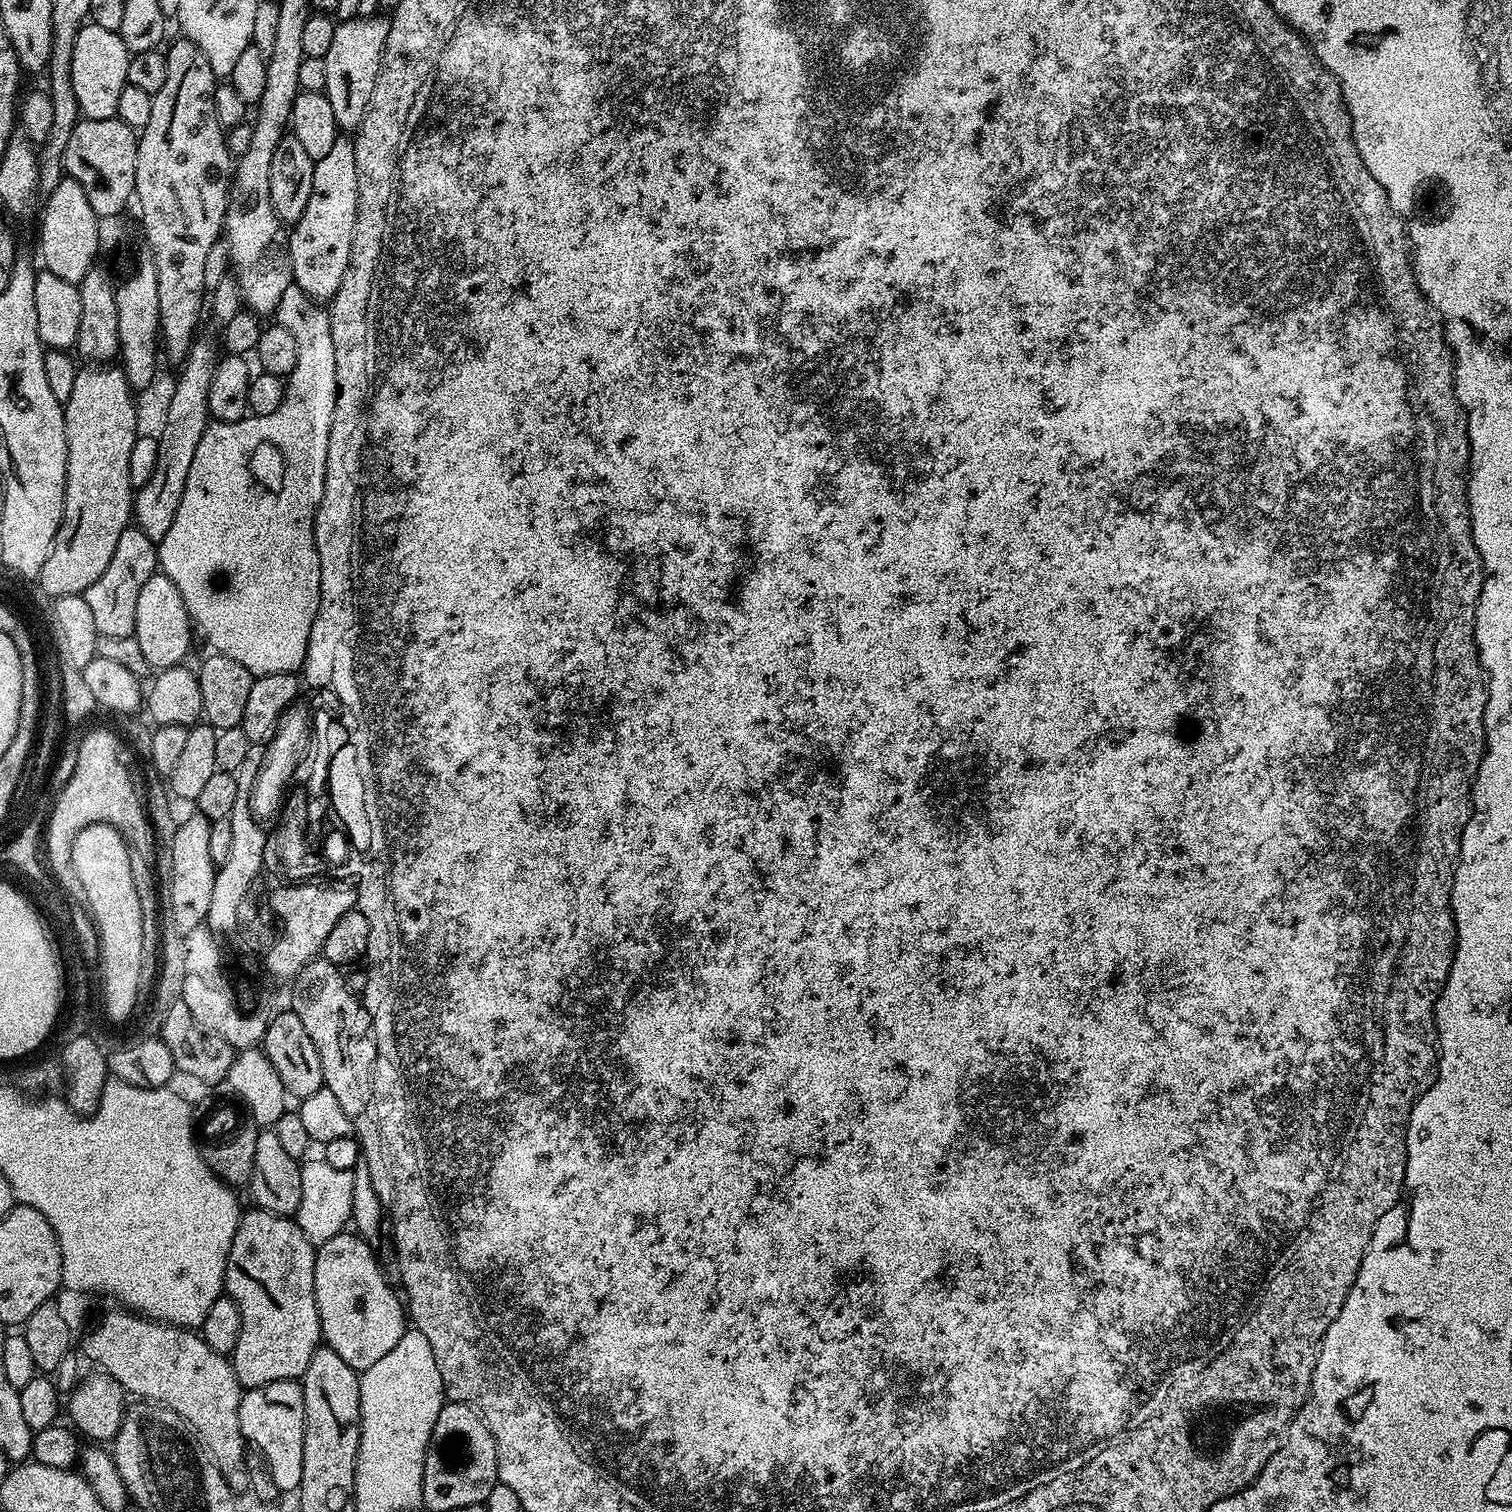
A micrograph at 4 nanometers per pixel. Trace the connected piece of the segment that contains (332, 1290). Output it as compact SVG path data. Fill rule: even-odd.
M348 1230L316 1248L314 1294L320 1315L320 1335L346 1366L357 1370L374 1366L378 1358L390 1354L406 1331L405 1305L400 1305L401 1297L398 1292L396 1297L395 1290L388 1285L372 1248L369 1241Z

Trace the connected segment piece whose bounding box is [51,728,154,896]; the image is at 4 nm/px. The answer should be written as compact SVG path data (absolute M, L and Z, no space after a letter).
M92 728L86 731L88 740L84 740L80 751L79 768L76 776L64 792L59 808L56 808L55 820L52 820L51 852L52 861L60 877L75 891L83 896L84 891L72 869L72 843L74 838L86 826L91 824L109 824L117 828L121 836L132 836L144 852L144 844L154 844L154 828L150 822L141 793L136 793L136 784L124 765L124 752L120 749L120 740L108 728Z

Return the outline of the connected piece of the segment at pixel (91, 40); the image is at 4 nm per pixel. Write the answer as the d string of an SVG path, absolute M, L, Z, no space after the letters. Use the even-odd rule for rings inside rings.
M91 22L78 30L78 39L74 42L74 58L70 62L70 78L74 82L74 98L78 98L83 119L110 120L115 117L118 98L128 83L129 55L119 32L105 30L103 26Z

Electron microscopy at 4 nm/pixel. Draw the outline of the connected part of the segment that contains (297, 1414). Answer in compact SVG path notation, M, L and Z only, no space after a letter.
M279 1380L247 1389L238 1406L238 1422L245 1441L264 1457L264 1467L281 1494L295 1493L302 1482L304 1389L297 1381Z

